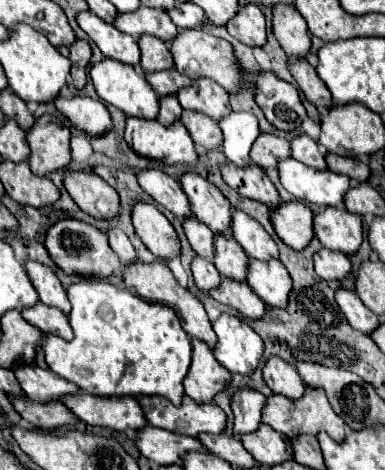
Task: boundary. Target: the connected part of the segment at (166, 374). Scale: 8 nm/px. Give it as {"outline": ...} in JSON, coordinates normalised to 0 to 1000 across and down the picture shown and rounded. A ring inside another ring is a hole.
{"outline":[[[213,594],[187,602],[177,615],[177,636],[187,645],[182,691],[192,704],[192,721],[171,726],[135,709],[114,709],[114,764],[145,798],[177,806],[203,819],[213,832],[260,840],[260,845],[306,845],[306,840],[416,840],[442,849],[452,862],[468,862],[478,823],[473,806],[494,781],[499,734],[494,717],[468,696],[457,666],[442,653],[390,649],[374,636],[343,628],[327,615],[312,615],[270,594]]]}

